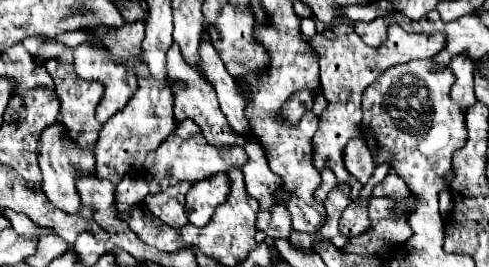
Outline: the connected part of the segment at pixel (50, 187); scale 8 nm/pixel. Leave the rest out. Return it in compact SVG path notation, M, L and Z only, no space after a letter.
M53 123L49 129L41 133L41 141L37 147L39 167L43 173L43 193L47 199L65 213L77 213L81 209L81 197L75 189L75 173L91 173L95 171L95 157L91 149L81 149L71 139L61 137L61 125Z

